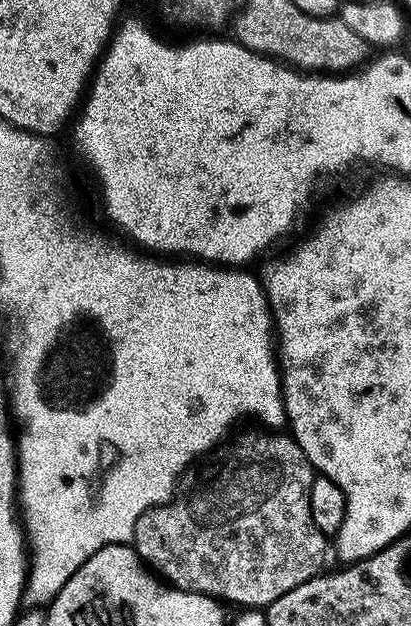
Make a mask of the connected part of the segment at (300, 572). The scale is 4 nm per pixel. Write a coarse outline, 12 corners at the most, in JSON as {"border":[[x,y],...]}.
{"border":[[280,430],[217,447],[131,543],[248,610],[321,575],[314,469]]}

